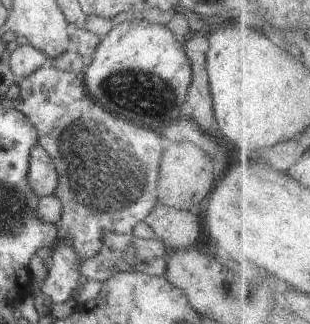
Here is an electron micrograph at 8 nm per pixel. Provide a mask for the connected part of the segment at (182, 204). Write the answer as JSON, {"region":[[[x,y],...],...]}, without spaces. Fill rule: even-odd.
{"region":[[[188,141],[172,142],[161,159],[158,202],[166,207],[189,212],[195,205],[205,204],[208,194],[214,189],[218,178],[215,167],[206,151]]]}

